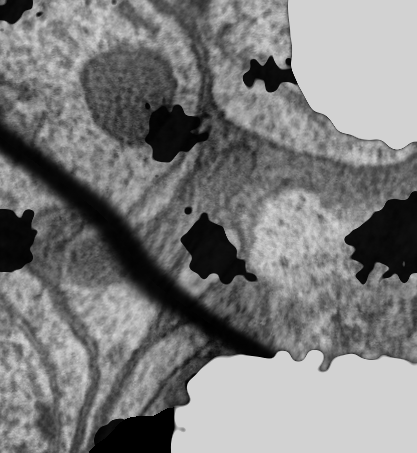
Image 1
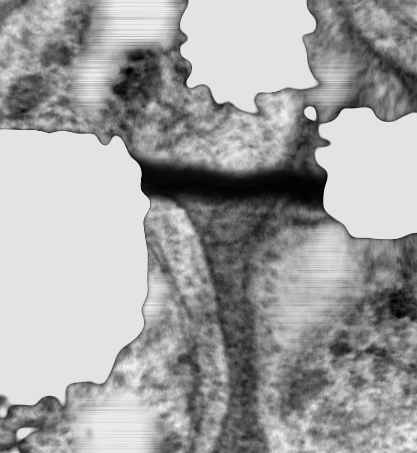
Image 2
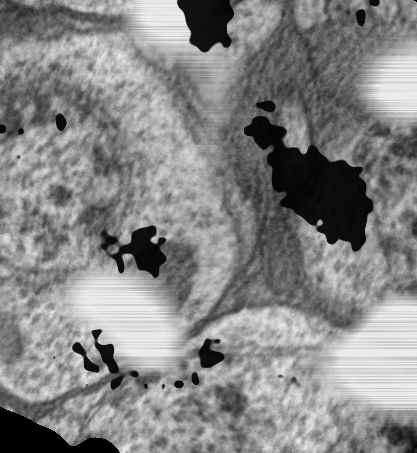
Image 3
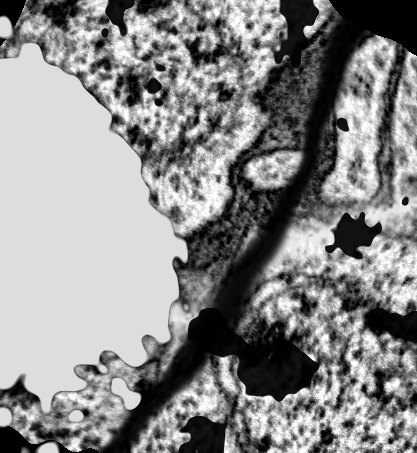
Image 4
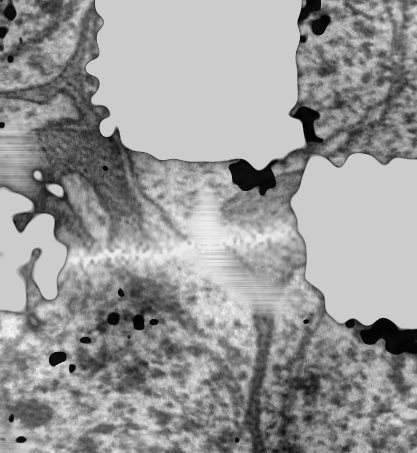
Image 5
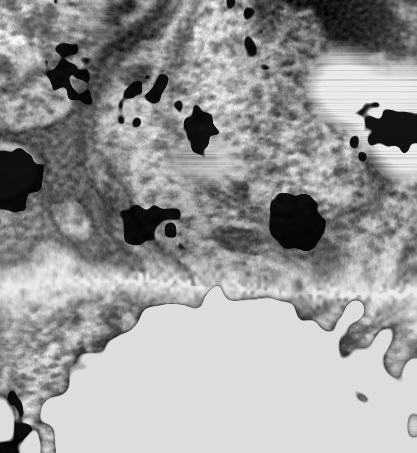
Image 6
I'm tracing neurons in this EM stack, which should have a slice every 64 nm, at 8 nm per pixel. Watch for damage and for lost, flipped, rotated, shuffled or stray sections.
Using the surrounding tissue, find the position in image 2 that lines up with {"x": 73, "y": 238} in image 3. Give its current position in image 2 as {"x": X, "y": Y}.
{"x": 151, "y": 108}

